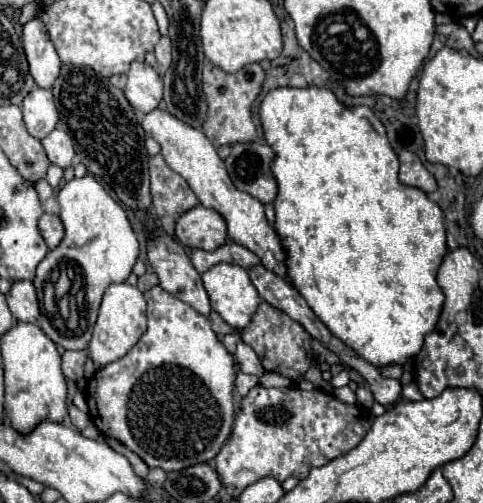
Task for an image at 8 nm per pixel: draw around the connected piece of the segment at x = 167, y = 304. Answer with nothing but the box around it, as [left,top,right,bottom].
[84,286,236,472]

